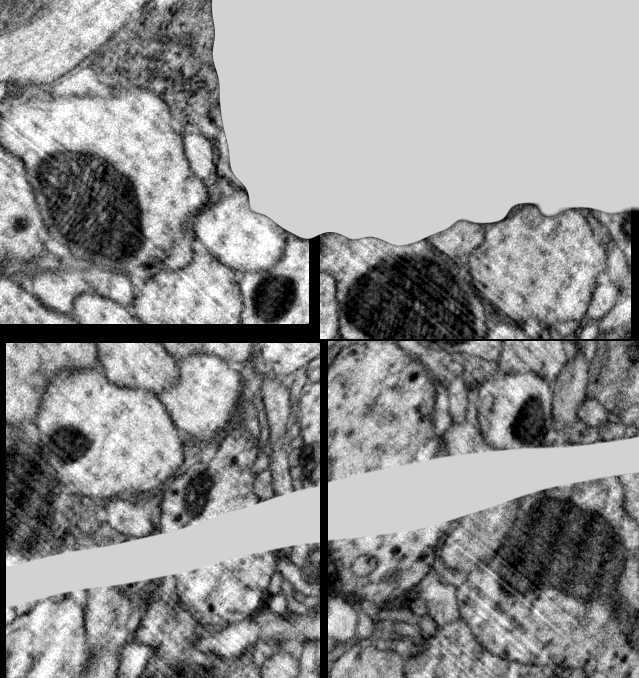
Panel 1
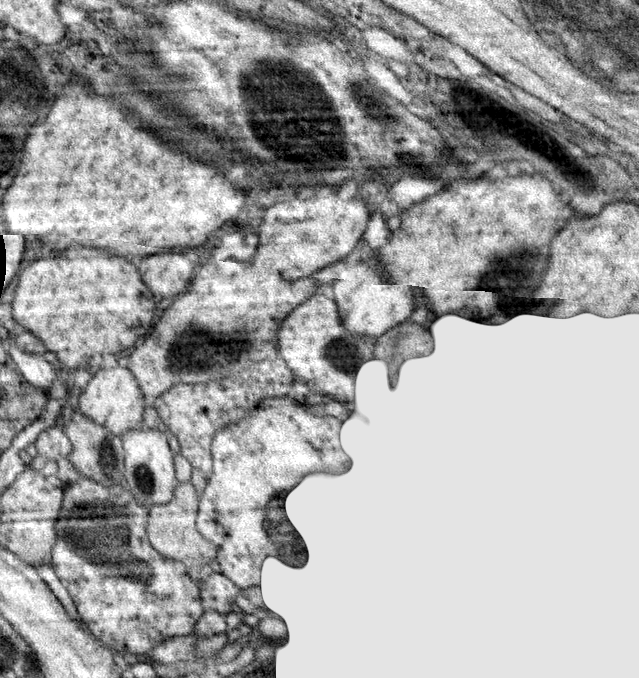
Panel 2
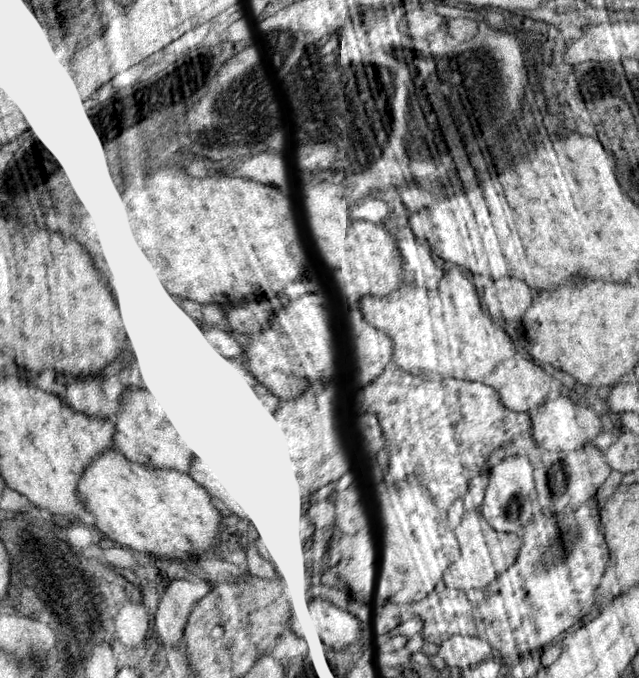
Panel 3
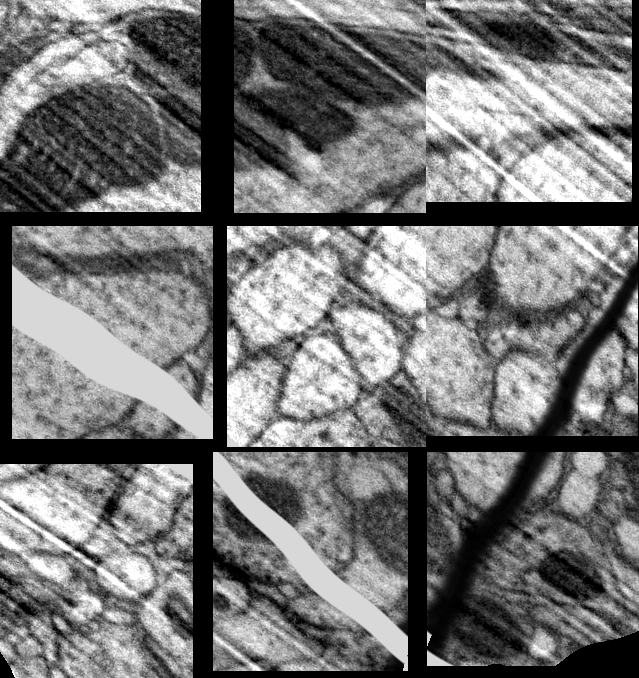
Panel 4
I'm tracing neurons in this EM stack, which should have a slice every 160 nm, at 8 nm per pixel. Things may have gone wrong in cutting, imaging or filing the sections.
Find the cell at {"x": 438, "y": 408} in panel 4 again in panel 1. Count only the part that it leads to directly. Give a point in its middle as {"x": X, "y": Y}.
{"x": 204, "y": 301}

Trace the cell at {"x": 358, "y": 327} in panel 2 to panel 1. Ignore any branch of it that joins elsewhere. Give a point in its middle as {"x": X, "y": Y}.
{"x": 242, "y": 233}

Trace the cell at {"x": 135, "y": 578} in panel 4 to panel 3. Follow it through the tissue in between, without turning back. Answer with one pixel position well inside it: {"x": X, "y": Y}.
{"x": 566, "y": 426}

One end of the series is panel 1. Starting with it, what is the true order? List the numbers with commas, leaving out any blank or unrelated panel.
1, 2, 3, 4

